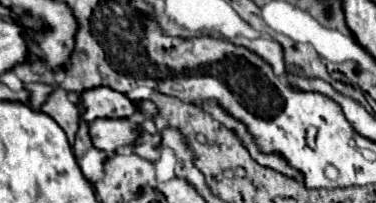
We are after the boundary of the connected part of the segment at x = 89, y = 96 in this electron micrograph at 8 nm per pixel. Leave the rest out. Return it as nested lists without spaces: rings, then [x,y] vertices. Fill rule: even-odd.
[[[95,87],[81,93],[81,107],[85,109],[85,121],[93,119],[121,119],[131,117],[137,107],[123,93],[113,91],[111,87]]]

